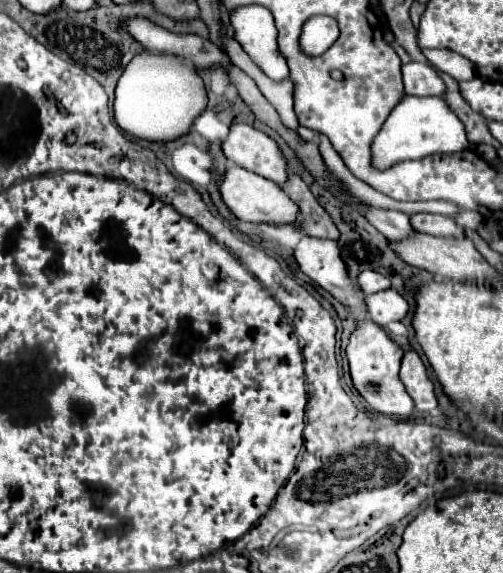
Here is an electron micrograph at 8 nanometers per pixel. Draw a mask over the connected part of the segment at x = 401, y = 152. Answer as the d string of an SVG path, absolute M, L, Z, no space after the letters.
M406 96L384 122L372 146L372 162L378 168L388 168L402 160L414 160L436 152L460 152L468 146L464 126L448 104L438 96Z

